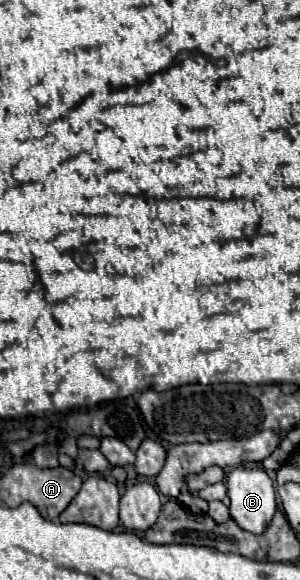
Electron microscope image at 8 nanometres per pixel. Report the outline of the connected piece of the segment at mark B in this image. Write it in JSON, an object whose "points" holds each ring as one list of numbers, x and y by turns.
{"points":[[234,469,226,477,230,515,250,533,264,533,276,513,272,479,264,469]]}

